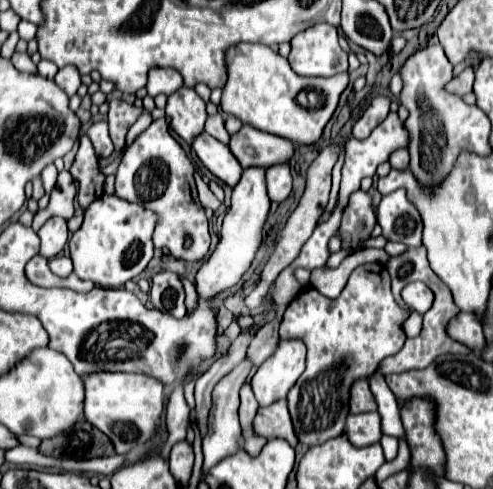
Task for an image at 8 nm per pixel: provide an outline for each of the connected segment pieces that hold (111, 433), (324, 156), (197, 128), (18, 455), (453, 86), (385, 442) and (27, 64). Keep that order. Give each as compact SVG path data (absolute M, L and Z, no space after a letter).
M99 371L97 375L85 375L85 401L83 401L83 415L85 419L103 431L115 451L125 455L135 447L143 447L157 429L157 419L165 407L163 384L149 375L137 373L113 373L113 371Z
M329 143L325 149L321 149L321 153L317 155L317 159L315 159L315 161L311 163L311 167L307 169L305 193L303 193L303 197L301 197L297 209L291 213L289 221L285 223L285 227L279 231L279 237L277 237L277 241L275 241L275 251L273 251L273 255L269 257L269 261L265 263L265 267L263 267L263 271L261 271L261 277L259 277L255 289L245 297L245 305L247 305L249 309L257 311L257 309L261 307L261 303L263 303L263 299L265 299L269 287L275 283L277 275L279 275L285 267L289 267L289 265L293 263L293 259L299 255L303 243L311 237L311 233L313 233L313 229L315 229L315 225L317 225L317 219L319 219L319 215L323 213L323 209L327 207L327 201L329 201L331 169L333 169L333 165L335 165L335 161L337 161L337 155L339 155L339 145L337 145L337 143Z
M179 87L169 95L165 113L171 117L171 129L187 143L203 131L207 119L205 101L189 87Z
M21 445L9 449L5 452L5 460L19 466L31 465L43 468L52 467L52 457L44 456L35 447L29 445Z
M466 68L455 79L452 79L445 88L448 92L462 96L472 92L474 79L474 70Z
M383 437L383 439L381 439L381 445L383 445L383 451L385 451L385 457L387 457L387 459L397 457L399 441L397 441L395 437Z
M15 53L15 55L11 57L11 61L13 61L13 65L17 67L17 71L21 71L21 73L31 73L31 75L37 73L37 65L29 59L27 53Z

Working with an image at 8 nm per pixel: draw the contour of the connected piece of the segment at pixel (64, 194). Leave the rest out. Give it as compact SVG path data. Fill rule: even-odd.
M61 171L57 177L57 183L51 191L51 201L45 209L35 213L33 219L33 231L39 231L47 219L51 217L63 217L63 219L71 219L73 217L73 205L75 205L75 185L73 185L73 177L69 171Z

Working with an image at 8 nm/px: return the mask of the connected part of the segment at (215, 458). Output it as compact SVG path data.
M245 357L233 371L229 371L213 389L211 393L211 411L209 411L209 419L207 419L207 435L203 437L203 455L205 455L205 463L203 463L203 473L207 469L211 469L215 463L219 463L223 457L233 455L239 449L239 437L241 437L241 425L239 425L239 417L237 417L237 409L239 409L239 389L245 383L249 371L251 371L251 361Z

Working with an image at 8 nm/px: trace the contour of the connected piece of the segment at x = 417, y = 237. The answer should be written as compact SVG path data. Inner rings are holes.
M397 189L385 195L377 207L377 221L383 227L387 241L399 241L407 247L421 245L423 223L413 203L409 203L405 189Z

